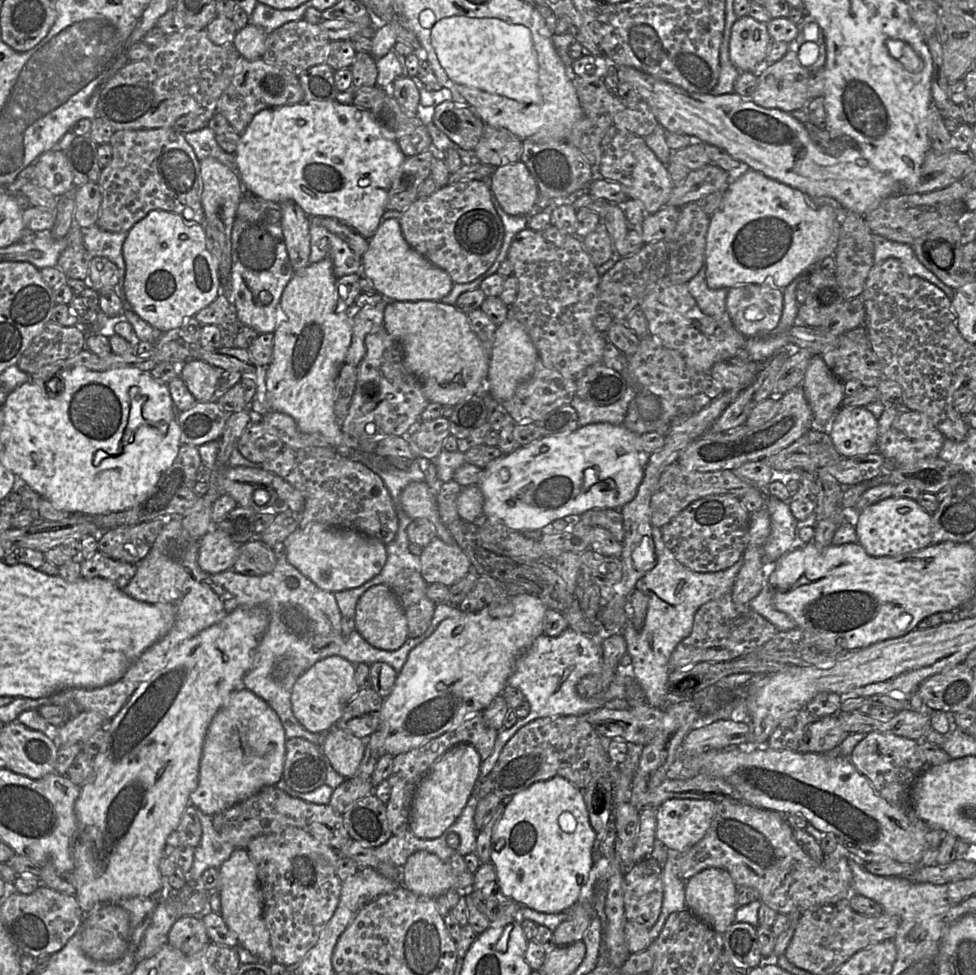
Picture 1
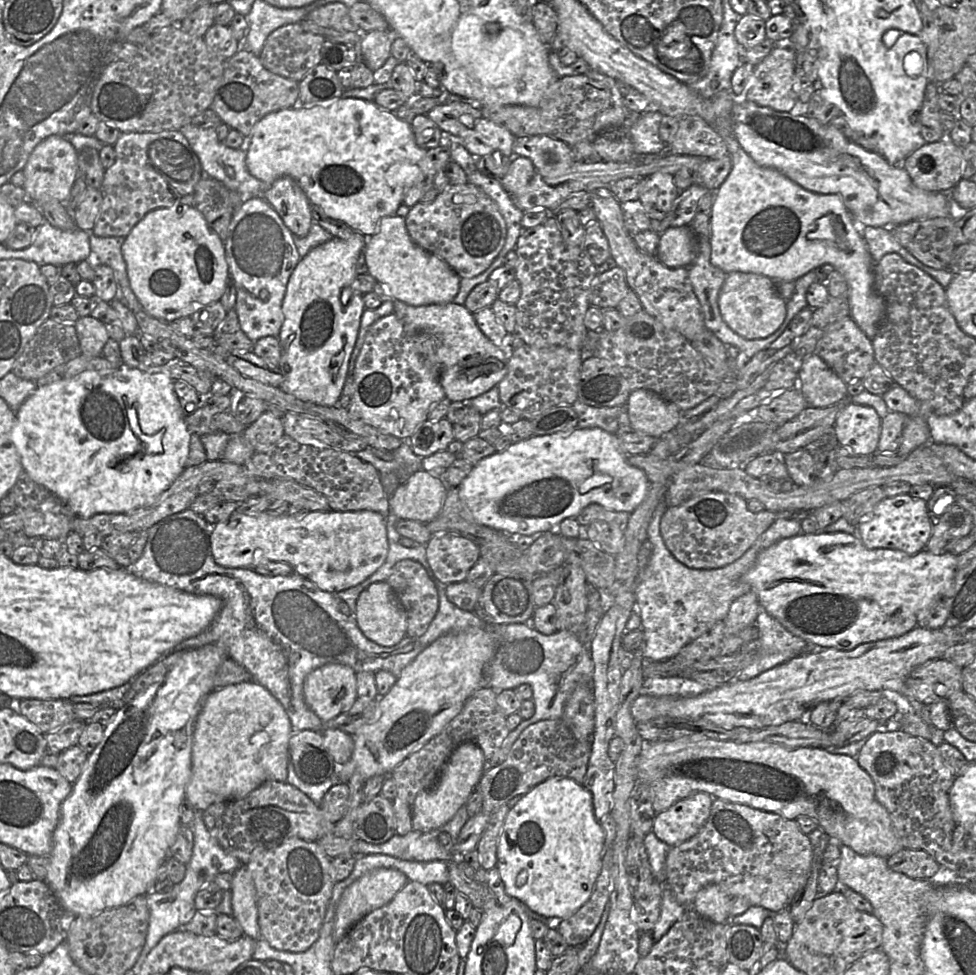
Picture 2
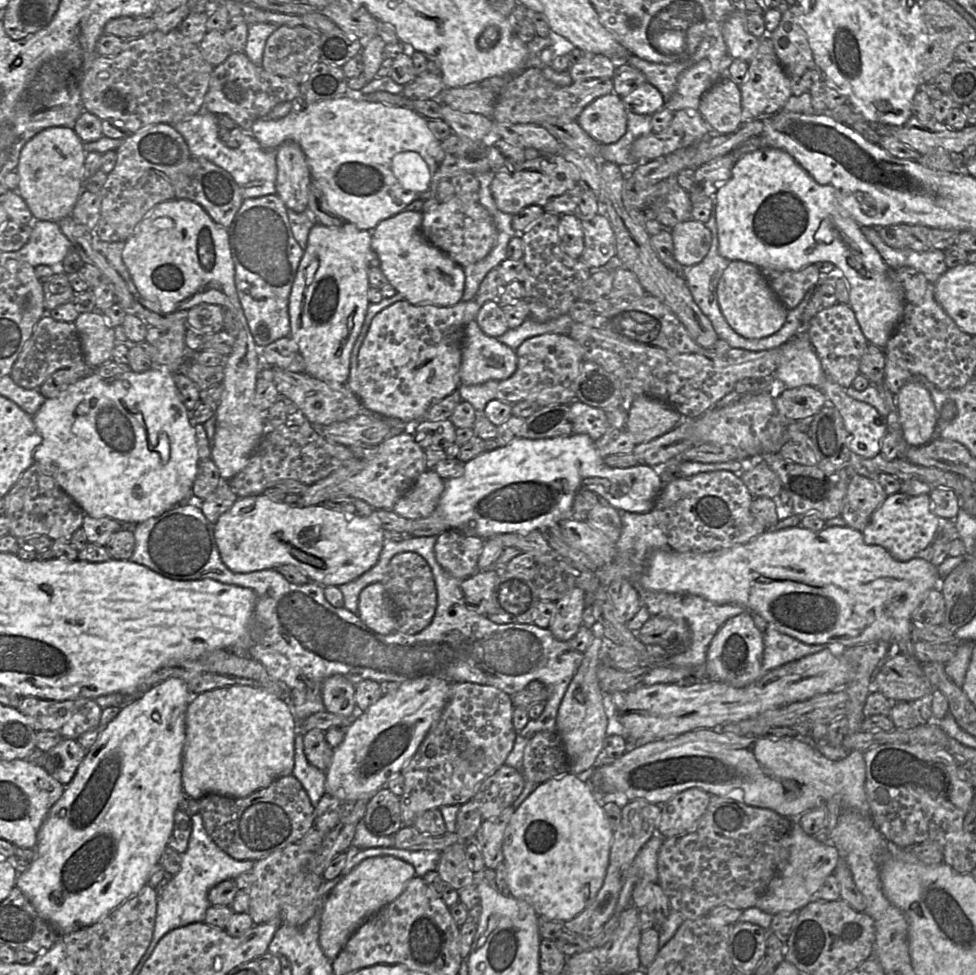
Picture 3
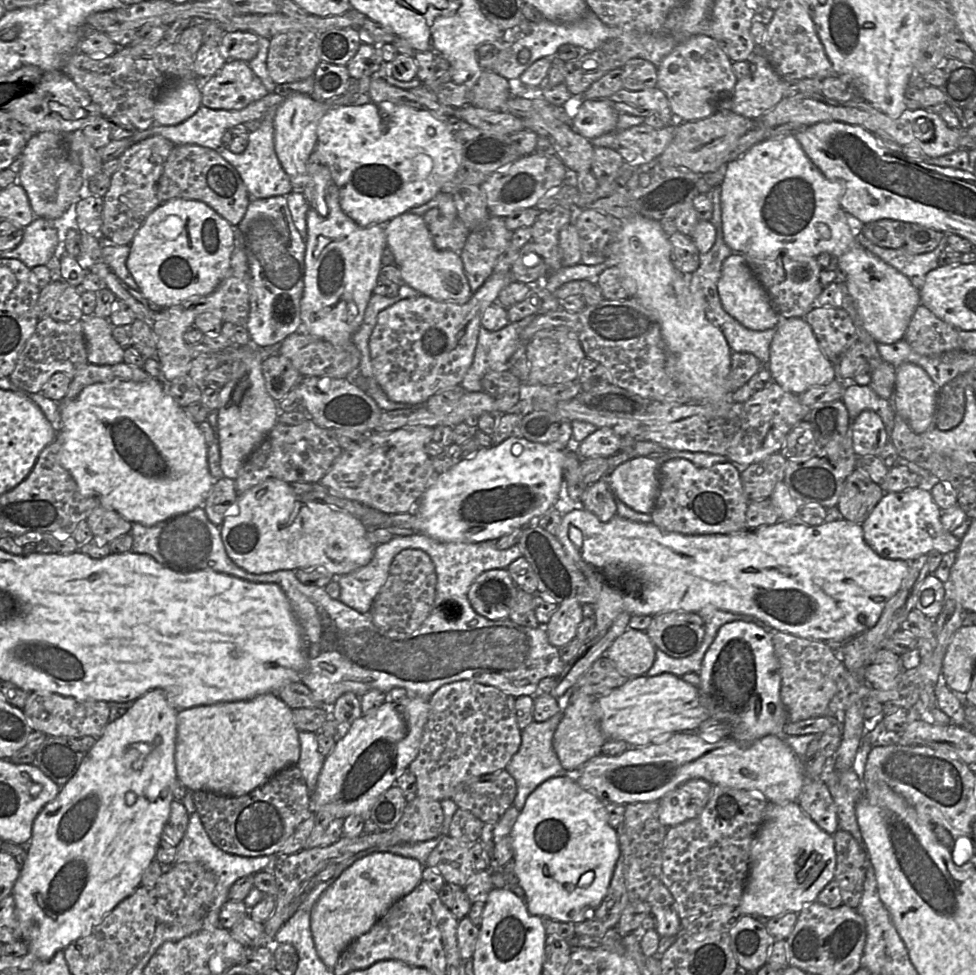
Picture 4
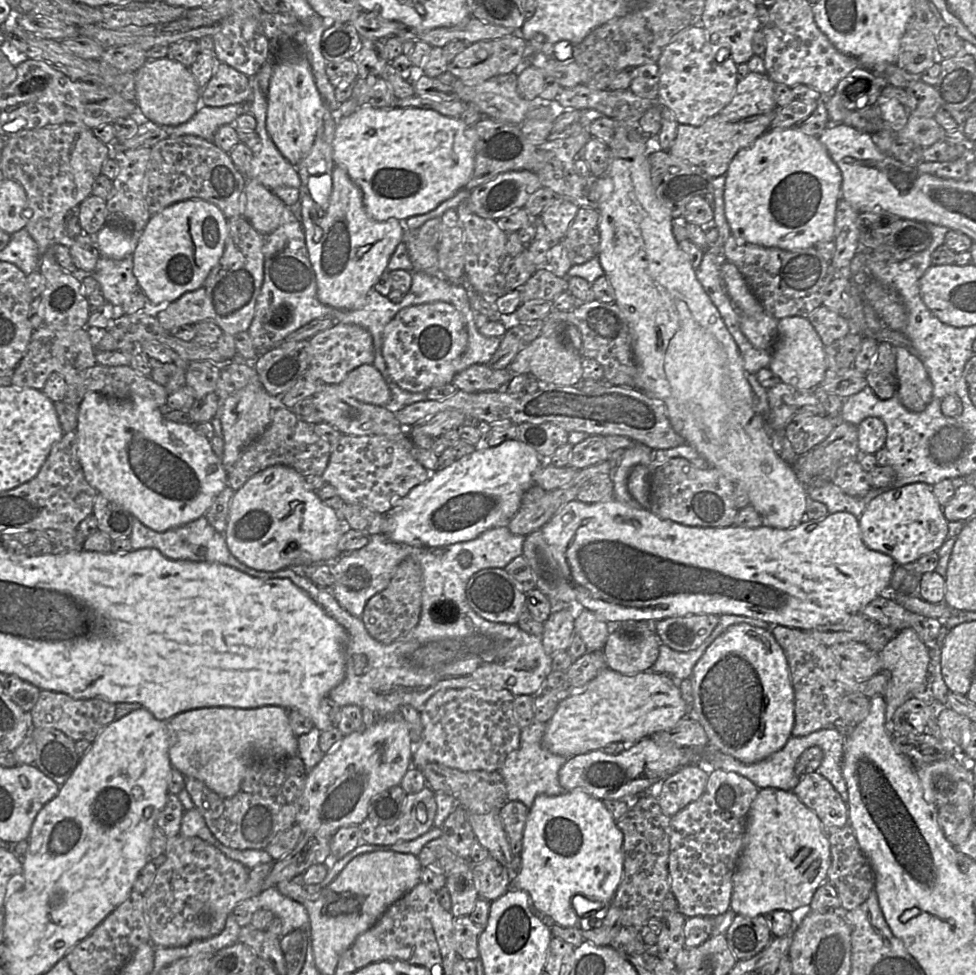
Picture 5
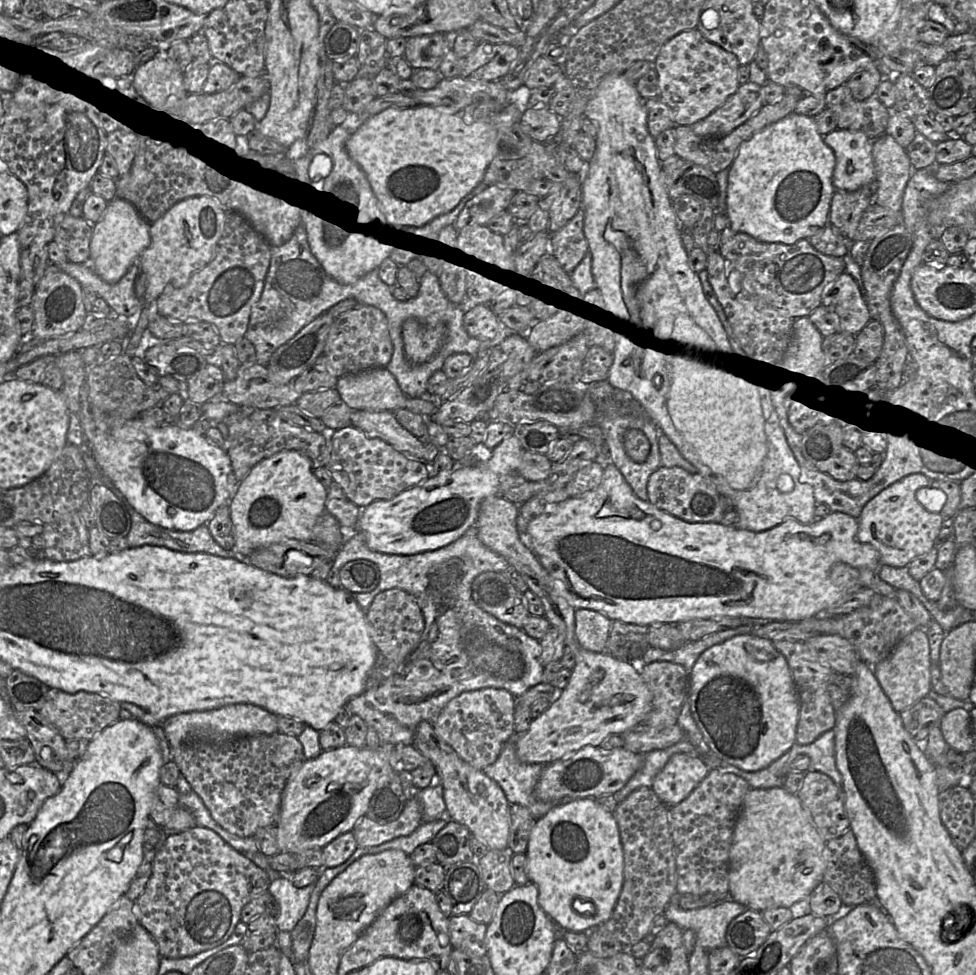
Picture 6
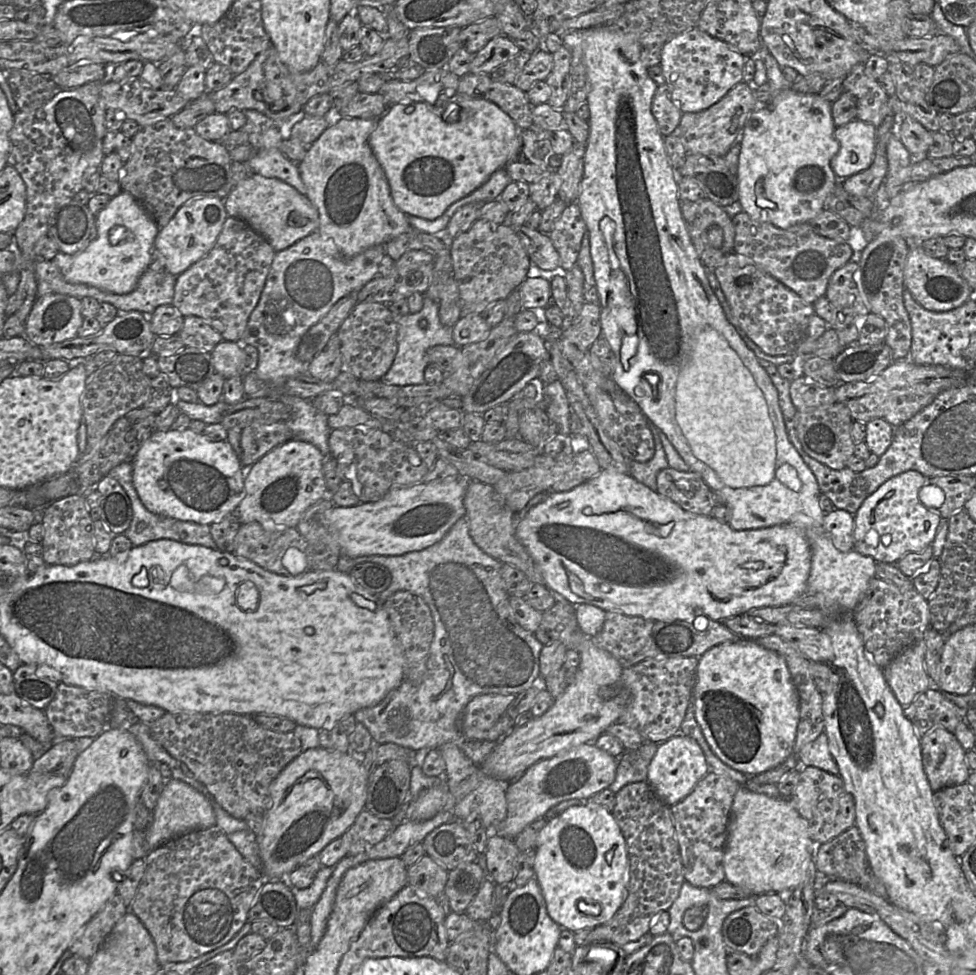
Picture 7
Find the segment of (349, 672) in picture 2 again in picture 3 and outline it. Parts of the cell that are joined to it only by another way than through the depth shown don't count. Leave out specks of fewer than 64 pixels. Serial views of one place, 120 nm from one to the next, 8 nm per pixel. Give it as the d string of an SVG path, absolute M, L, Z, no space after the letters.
M333 675L322 684L322 699L326 711L351 716L355 710L355 686L342 675Z

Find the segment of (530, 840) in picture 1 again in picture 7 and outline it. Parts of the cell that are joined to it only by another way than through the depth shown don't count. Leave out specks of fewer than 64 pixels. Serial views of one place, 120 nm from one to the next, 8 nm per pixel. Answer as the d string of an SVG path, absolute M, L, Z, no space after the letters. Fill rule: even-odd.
M587 804L572 806L554 817L539 832L535 847L535 879L545 899L548 915L561 927L579 932L594 929L608 923L623 905L628 895L629 858L627 845L622 831L611 811L603 806ZM580 900L597 902L601 905L598 916L589 916L580 912L577 904Z

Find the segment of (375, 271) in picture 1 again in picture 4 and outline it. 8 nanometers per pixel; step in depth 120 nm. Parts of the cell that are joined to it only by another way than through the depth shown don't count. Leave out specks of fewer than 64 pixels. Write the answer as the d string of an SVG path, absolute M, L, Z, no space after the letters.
M403 213L385 224L387 248L395 258L395 265L401 271L404 284L409 285L420 295L437 301L464 304L473 292L464 272L458 253L438 249L432 239L424 218L413 213Z

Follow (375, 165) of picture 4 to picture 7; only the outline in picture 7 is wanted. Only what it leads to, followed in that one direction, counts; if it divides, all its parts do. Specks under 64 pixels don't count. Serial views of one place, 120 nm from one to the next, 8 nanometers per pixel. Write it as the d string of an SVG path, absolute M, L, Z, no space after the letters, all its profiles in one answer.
M459 93L448 100L459 107L456 122L446 123L441 118L441 105L392 104L369 136L369 145L384 170L393 202L406 215L427 220L439 218L454 202L504 168L516 150L518 127L495 103Z

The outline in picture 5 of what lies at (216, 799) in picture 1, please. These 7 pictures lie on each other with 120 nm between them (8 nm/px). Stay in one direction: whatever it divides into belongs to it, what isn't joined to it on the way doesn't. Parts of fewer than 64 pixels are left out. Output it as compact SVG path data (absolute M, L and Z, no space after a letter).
M277 705L196 708L179 713L166 723L172 767L185 777L202 781L225 798L240 791L251 762L282 760L298 755L298 741L289 724L288 710Z

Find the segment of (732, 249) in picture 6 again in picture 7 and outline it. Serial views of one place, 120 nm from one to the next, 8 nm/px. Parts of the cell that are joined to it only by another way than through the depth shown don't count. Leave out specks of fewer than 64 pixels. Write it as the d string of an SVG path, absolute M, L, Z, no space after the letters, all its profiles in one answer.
M741 212L732 218L735 230L733 252L752 259L762 270L813 304L824 296L832 274L854 257L854 251L844 240L834 240L816 234L809 222L781 229L760 222Z

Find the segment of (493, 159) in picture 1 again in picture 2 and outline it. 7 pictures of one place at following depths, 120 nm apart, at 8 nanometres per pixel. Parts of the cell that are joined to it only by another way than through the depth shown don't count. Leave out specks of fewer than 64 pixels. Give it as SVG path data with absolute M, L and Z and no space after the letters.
M482 117L461 139L463 146L475 157L483 157L496 150L504 156L514 156L515 136L506 128Z

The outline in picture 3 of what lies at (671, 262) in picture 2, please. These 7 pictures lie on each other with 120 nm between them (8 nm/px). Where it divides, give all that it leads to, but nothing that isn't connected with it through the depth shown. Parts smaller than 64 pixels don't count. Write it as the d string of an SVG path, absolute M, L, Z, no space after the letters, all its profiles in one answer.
M693 219L678 223L671 230L674 258L684 268L700 263L707 255L712 234L706 224Z

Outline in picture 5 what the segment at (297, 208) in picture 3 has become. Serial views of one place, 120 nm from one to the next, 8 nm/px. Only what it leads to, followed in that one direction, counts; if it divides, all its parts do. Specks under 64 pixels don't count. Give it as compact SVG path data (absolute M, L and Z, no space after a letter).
M300 56L292 59L277 59L274 62L267 92L266 129L281 154L296 166L311 149L324 112L324 101L317 89L312 69L307 59Z

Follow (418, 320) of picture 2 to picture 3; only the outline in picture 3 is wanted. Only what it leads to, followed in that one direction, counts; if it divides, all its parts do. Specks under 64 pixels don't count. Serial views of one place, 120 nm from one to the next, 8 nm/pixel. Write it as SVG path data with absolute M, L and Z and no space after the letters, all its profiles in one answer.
M476 320L464 328L461 384L475 385L488 380L504 380L516 371L516 352L495 337L485 334Z

